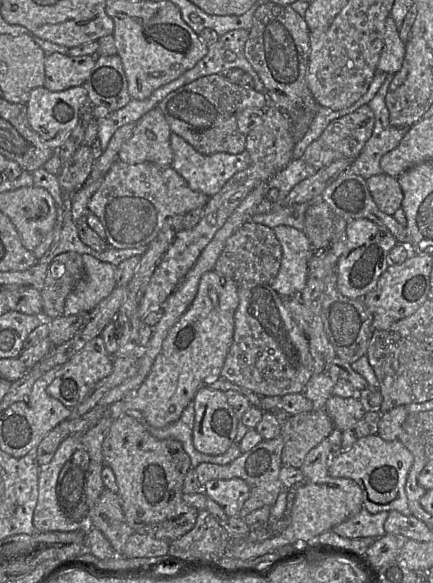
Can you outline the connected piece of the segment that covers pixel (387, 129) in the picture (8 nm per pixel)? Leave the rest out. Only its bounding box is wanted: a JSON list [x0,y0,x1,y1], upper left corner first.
[348,74,410,179]

